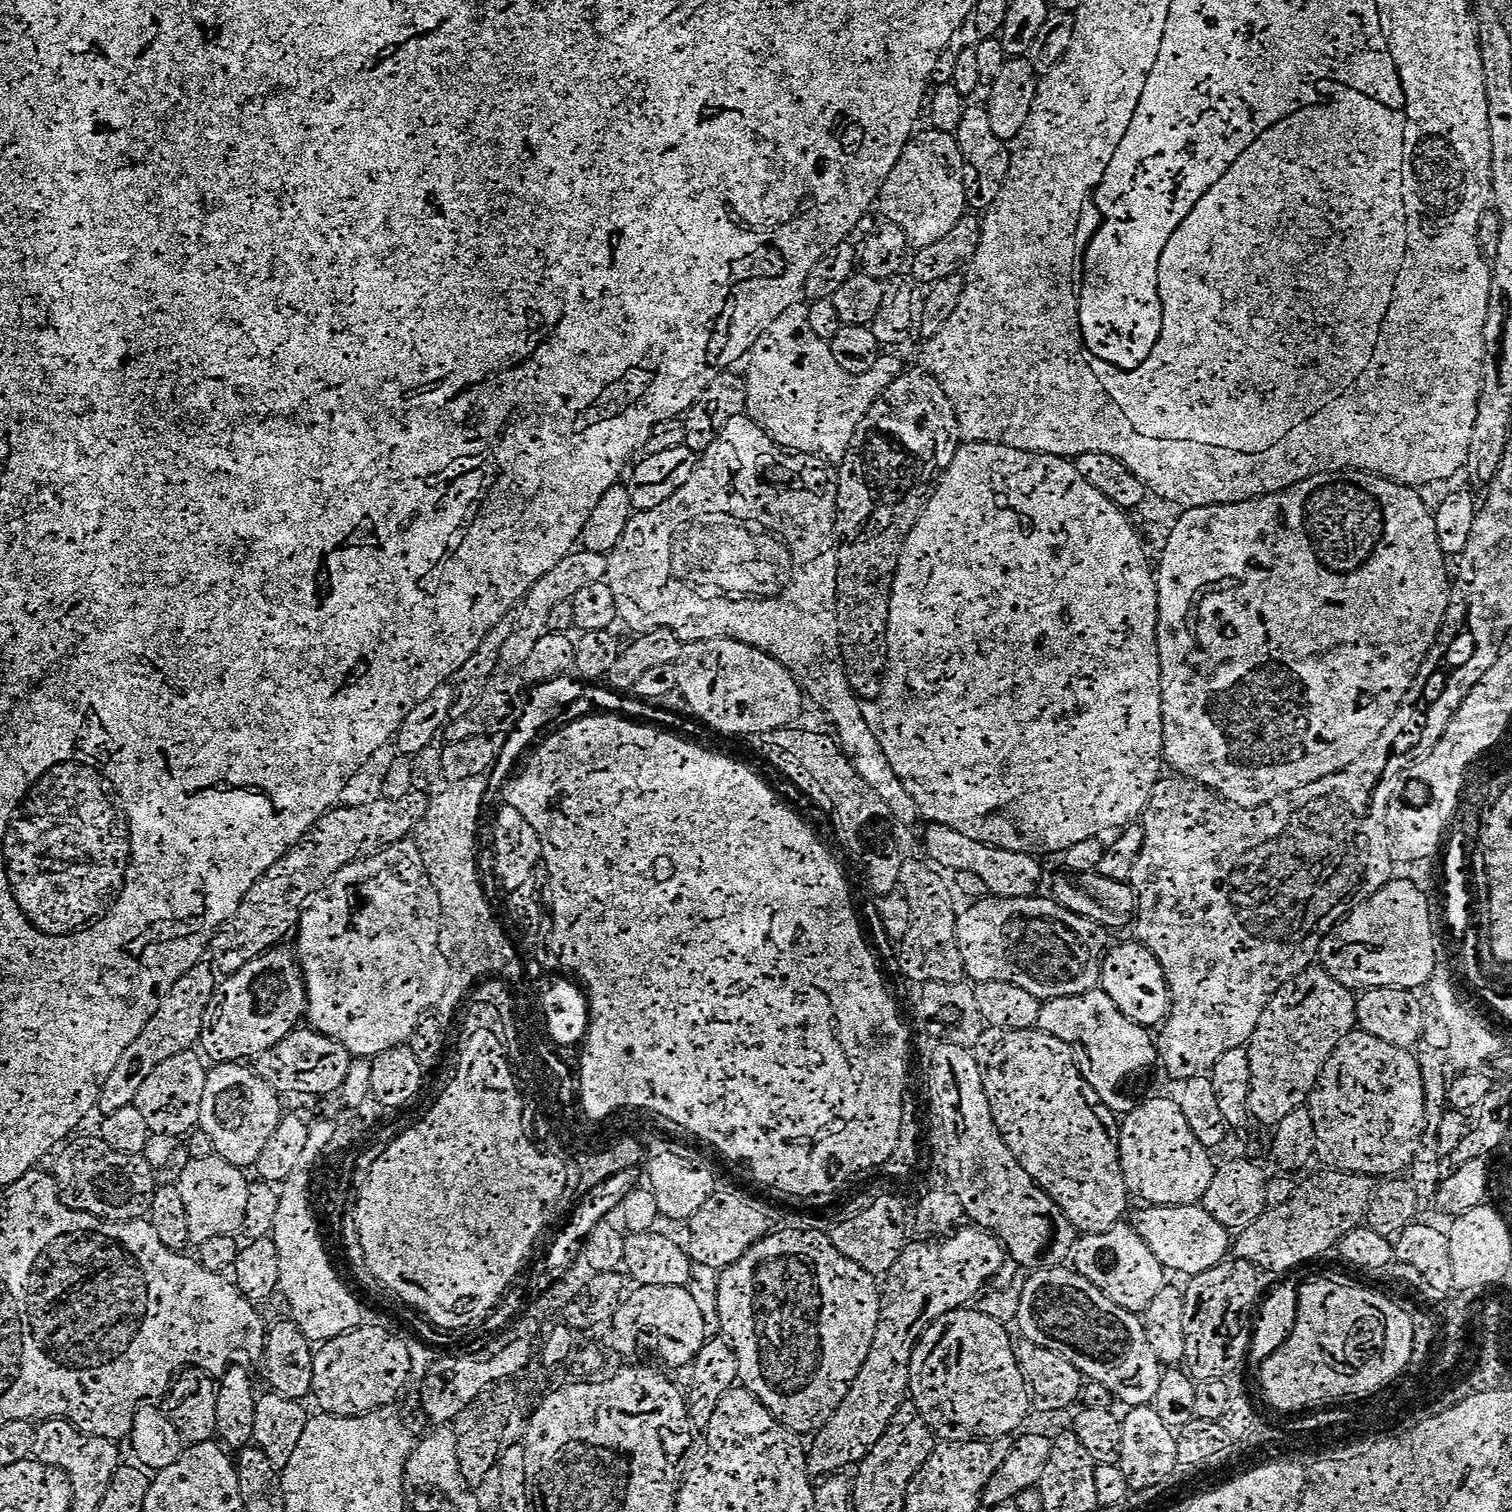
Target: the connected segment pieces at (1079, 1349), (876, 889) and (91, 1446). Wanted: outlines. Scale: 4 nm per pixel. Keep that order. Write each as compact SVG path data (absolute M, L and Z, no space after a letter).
M1071 1267L1063 1268L1038 1268L1031 1273L1032 1276L1024 1284L1024 1290L1019 1291L1018 1299L1018 1314L1015 1318L1015 1323L1020 1324L1020 1336L1023 1339L1034 1342L1034 1346L1042 1346L1046 1350L1054 1350L1054 1354L1062 1354L1062 1358L1066 1358L1066 1362L1070 1362L1070 1366L1074 1366L1084 1375L1089 1381L1094 1383L1102 1383L1106 1390L1113 1392L1115 1399L1120 1404L1128 1408L1143 1408L1151 1405L1153 1398L1158 1394L1158 1382L1160 1381L1160 1373L1162 1365L1160 1359L1154 1354L1154 1349L1150 1347L1150 1342L1146 1342L1146 1330L1144 1329L1144 1321L1137 1313L1127 1312L1122 1310L1122 1306L1114 1306L1114 1302L1110 1302L1110 1298L1106 1298L1106 1294L1102 1294L1102 1290L1098 1290L1098 1286L1094 1286L1090 1282L1086 1282L1086 1278L1082 1278Z
M789 726L764 732L758 737L760 752L788 780L793 780L826 815L832 819L832 828L864 875L870 891L877 897L889 895L900 887L900 844L896 841L898 825L890 814L890 806L858 778L858 770L840 748L837 737L824 732L807 732L804 728Z
M45 1420L37 1427L32 1456L41 1464L60 1468L71 1484L73 1505L91 1509L100 1503L112 1481L112 1475L122 1466L117 1441L91 1436L69 1424L67 1420Z

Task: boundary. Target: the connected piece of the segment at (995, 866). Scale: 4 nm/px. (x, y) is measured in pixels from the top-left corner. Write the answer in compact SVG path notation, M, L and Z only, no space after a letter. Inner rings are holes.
M929 823L927 827L924 832L924 848L928 851L927 859L933 865L941 869L952 868L953 873L978 874L978 878L985 880L989 893L1002 900L1035 896L1041 891L1040 879L1044 872L1040 869L1041 861L1037 857L1027 852L1002 850L989 844L974 842L974 838L966 838L966 834L958 834L958 830L950 830L941 824Z

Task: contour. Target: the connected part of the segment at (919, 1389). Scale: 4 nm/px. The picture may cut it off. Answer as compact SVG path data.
M956 1310L951 1313L944 1337L933 1346L924 1365L921 1368L919 1365L910 1385L910 1400L916 1403L915 1411L926 1421L937 1441L957 1440L963 1444L968 1440L1000 1442L996 1440L1010 1435L1011 1432L1019 1433L1019 1428L1023 1426L1028 1412L1030 1413L1026 1382L1022 1382L1022 1370L1016 1361L1014 1340L1008 1337L1009 1329L983 1310L964 1311Z

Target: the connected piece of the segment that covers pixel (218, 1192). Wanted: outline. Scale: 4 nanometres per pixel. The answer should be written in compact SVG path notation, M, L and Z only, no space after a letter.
M213 1154L210 1158L188 1160L184 1164L178 1183L182 1202L190 1221L190 1238L197 1245L206 1242L206 1238L236 1236L246 1216L246 1202L249 1177L245 1169L235 1168L230 1162Z

